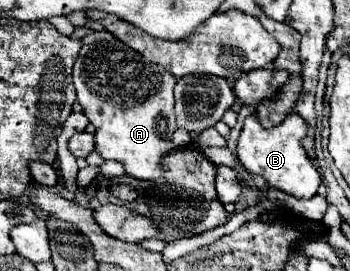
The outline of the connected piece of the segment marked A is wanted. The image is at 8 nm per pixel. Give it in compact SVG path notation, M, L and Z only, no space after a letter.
M107 30L89 32L73 68L73 84L83 114L95 124L95 150L103 160L121 162L125 174L137 180L163 176L161 158L175 150L171 136L177 130L173 112L175 78L165 68L143 60Z

